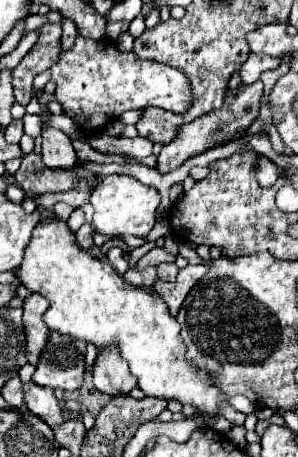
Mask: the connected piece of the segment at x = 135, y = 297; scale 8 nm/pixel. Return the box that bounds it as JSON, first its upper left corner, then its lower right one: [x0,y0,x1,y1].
[17,221,223,415]

